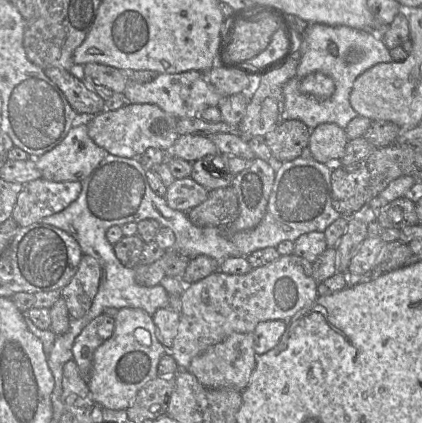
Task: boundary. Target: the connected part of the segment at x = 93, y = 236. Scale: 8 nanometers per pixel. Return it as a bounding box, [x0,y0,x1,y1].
[28,154,341,386]

